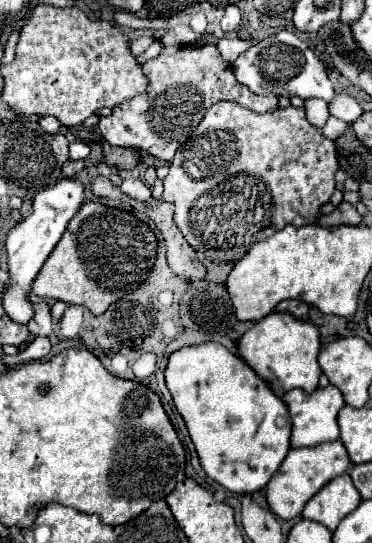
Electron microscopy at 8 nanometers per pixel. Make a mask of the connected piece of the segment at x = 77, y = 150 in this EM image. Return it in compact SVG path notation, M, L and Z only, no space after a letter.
M76 141L76 143L70 145L70 159L72 159L72 161L86 159L88 153L90 153L90 147L88 147L86 143L82 143L82 141Z

